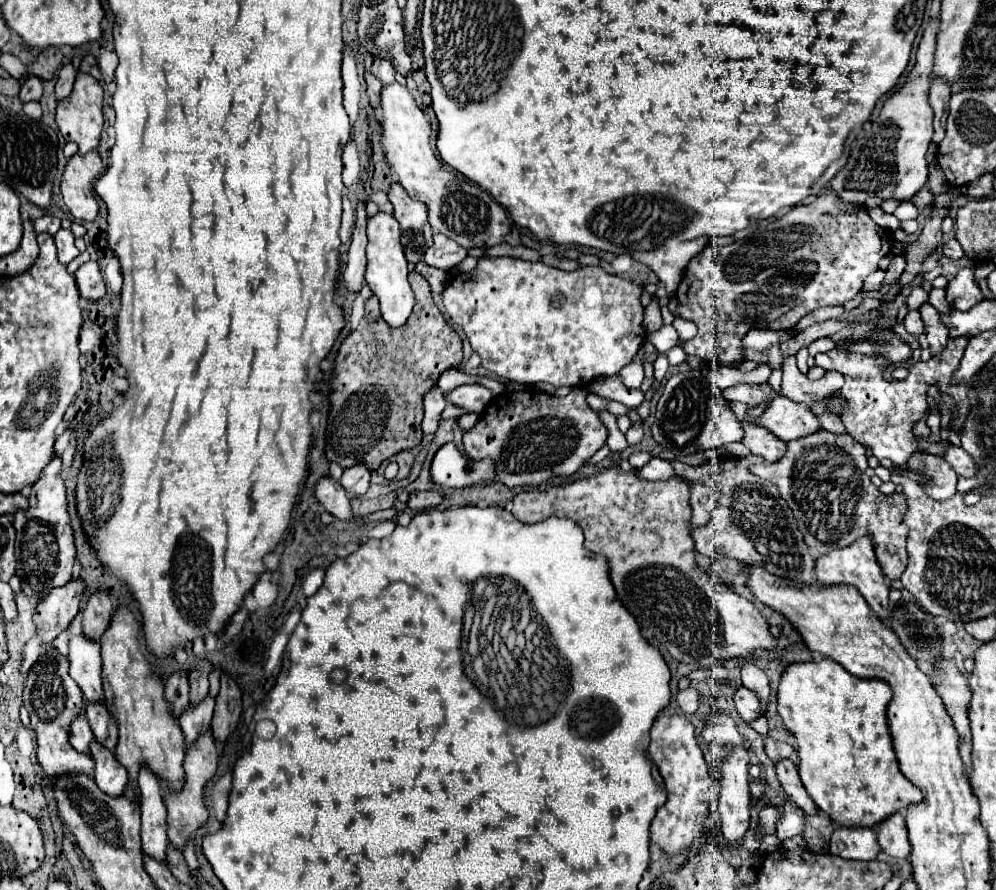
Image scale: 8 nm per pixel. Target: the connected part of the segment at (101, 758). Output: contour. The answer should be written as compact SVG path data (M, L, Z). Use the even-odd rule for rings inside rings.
M98 741L90 745L90 751L96 761L96 785L108 795L122 795L128 785L128 771L126 767L122 767L122 763L118 763L116 753L102 747L102 743Z

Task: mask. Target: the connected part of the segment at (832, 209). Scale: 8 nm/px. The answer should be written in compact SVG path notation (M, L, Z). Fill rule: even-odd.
M826 191L808 205L792 207L770 229L756 231L752 237L734 241L726 247L708 245L688 263L680 293L676 293L678 315L694 321L698 327L696 337L684 343L684 351L720 365L734 365L742 361L742 337L750 329L792 329L804 315L818 307L844 305L846 301L852 301L858 293L862 293L864 279L876 271L880 259L890 253L892 243L892 231L876 225L864 205L842 203L834 191ZM782 223L806 227L806 235L794 235L794 231L786 235L786 231L782 231Z

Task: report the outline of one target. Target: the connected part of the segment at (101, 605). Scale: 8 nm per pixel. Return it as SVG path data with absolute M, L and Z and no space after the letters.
M106 589L94 591L82 609L82 631L86 637L100 639L114 613L112 597Z

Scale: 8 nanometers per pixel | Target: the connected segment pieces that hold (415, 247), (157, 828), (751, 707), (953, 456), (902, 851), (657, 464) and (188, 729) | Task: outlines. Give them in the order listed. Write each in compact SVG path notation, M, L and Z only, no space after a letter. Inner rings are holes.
M394 183L388 191L388 199L394 205L394 217L402 227L402 245L410 263L422 261L422 255L432 243L432 233L426 217L426 207L420 201L408 197L408 193Z
M140 767L138 775L138 789L140 789L140 813L142 813L142 849L154 857L164 861L166 859L166 807L162 801L162 785L158 777L146 767Z
M740 687L734 695L734 705L736 705L736 711L738 715L742 717L742 721L750 723L752 719L756 719L760 715L760 701L756 697L756 693L752 693L750 689L746 687Z
M946 443L946 451L944 451L942 457L944 457L946 463L950 463L950 465L954 467L954 471L956 471L958 475L962 475L962 477L972 477L972 475L976 473L972 457L970 457L962 447L958 447L958 445L954 445L954 443Z
M892 815L892 819L886 819L886 823L878 825L878 843L882 851L890 857L904 859L910 855L910 843L908 843L908 829L904 823L904 817Z
M653 457L642 469L638 469L638 477L646 481L670 479L672 475L674 475L674 469L670 462L659 457Z
M206 695L200 703L188 705L184 709L184 713L180 715L178 721L184 731L186 745L190 745L190 741L194 741L196 737L200 737L202 733L206 733L210 729L212 711L214 711L214 697L212 695Z

